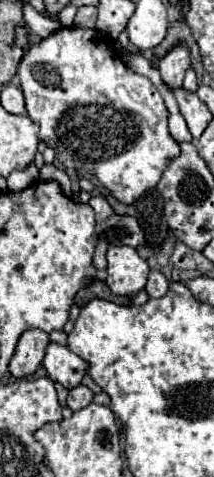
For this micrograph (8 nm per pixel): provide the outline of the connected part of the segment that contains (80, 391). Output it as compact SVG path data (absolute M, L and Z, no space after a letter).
M85 385L73 387L73 389L69 391L69 395L67 395L67 407L69 407L71 411L83 409L83 407L87 407L91 401L93 401L93 391L91 391L89 387L85 387Z

